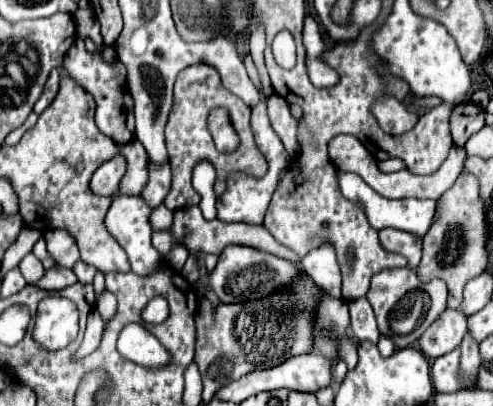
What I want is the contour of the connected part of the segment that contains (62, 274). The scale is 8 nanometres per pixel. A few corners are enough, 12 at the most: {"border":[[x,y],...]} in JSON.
{"border":[[61,266],[49,268],[35,288],[63,290],[77,282],[75,274]]}

